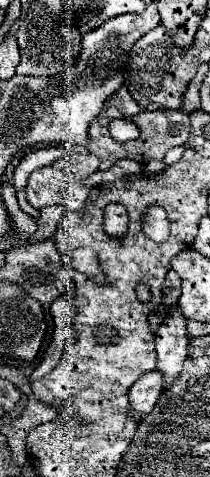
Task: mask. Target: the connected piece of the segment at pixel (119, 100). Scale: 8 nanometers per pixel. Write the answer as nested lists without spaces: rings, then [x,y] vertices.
[[[122,86],[120,90],[116,90],[108,100],[106,100],[106,106],[104,108],[118,108],[124,116],[136,116],[138,112],[142,112],[142,108],[138,106],[138,102],[128,94],[126,86]]]

